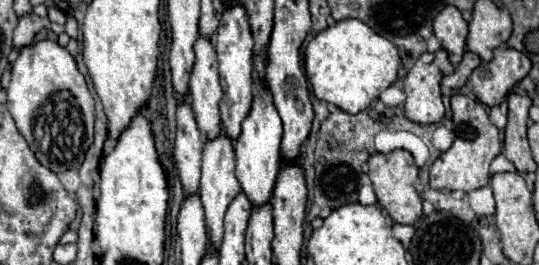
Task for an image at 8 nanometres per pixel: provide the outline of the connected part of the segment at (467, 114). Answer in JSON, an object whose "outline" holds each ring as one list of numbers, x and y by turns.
{"outline":[[462,94,452,96,452,122,454,122,456,140,450,146,450,150,446,150,434,160,430,168,430,188,448,190,448,192,452,190,472,192,488,186,490,162,496,158,496,154,500,154,498,128,490,122,486,110,476,100]]}

